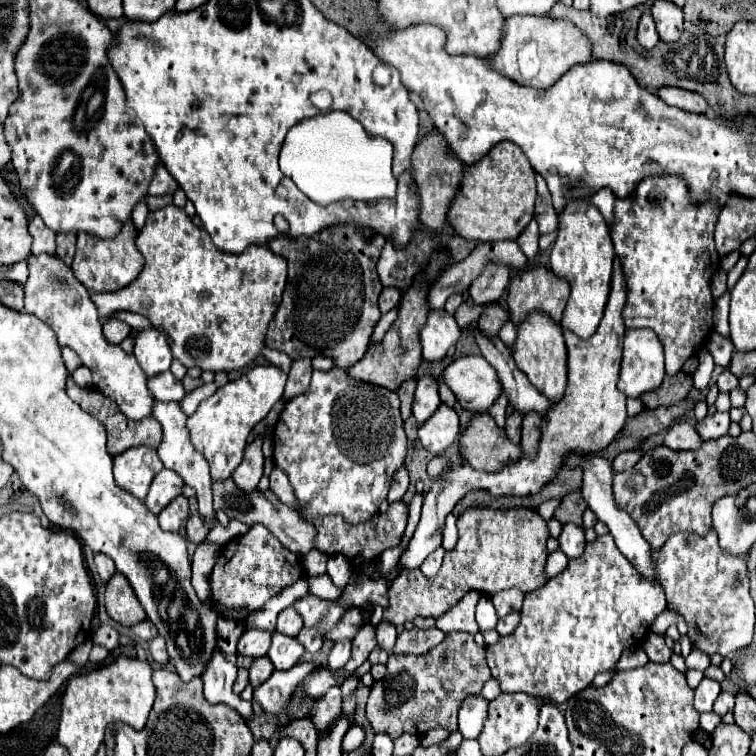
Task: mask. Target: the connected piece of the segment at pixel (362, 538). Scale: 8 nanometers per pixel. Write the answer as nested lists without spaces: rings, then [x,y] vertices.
[[[399,500],[399,502],[391,502],[389,510],[385,514],[377,512],[365,524],[349,524],[343,520],[343,516],[325,516],[325,518],[315,518],[315,520],[307,520],[307,522],[313,524],[317,530],[315,548],[319,552],[323,552],[327,556],[343,554],[351,562],[351,568],[359,570],[363,564],[377,562],[379,556],[387,548],[393,548],[395,544],[399,544],[399,536],[403,536],[403,528],[407,526],[407,516],[409,516],[409,508],[403,500]]]

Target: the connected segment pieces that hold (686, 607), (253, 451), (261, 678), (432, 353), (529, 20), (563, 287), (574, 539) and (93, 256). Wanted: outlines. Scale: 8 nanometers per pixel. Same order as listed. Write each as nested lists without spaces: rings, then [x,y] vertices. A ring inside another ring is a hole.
[[[711,528],[707,536],[677,532],[659,550],[651,550],[655,578],[667,596],[667,608],[677,612],[689,626],[689,640],[707,654],[727,656],[751,644],[755,606],[749,594],[745,556],[727,556]]]
[[[272,433],[259,435],[257,440],[253,440],[243,456],[243,462],[235,468],[233,472],[233,480],[235,484],[243,490],[243,492],[251,492],[257,488],[259,478],[263,476],[263,452],[261,452],[261,444],[266,438],[271,438]]]
[[[267,656],[255,658],[253,664],[251,664],[251,668],[249,668],[249,684],[251,684],[253,688],[257,688],[259,684],[263,684],[263,682],[271,676],[273,670],[275,670],[275,668],[273,668],[273,664],[271,664],[271,660],[269,660]]]
[[[431,310],[427,322],[419,332],[419,340],[423,346],[423,358],[433,362],[441,360],[451,346],[455,346],[461,338],[461,328],[455,318],[445,310]]]
[[[511,16],[503,28],[503,42],[491,64],[501,74],[509,76],[517,84],[533,88],[549,88],[559,80],[571,66],[591,62],[593,48],[591,40],[567,20],[549,16]]]
[[[531,266],[527,272],[513,276],[509,284],[509,316],[515,324],[519,324],[527,312],[541,310],[553,316],[555,322],[561,322],[567,298],[569,282],[565,278],[553,276],[553,270],[545,266]]]
[[[565,524],[559,536],[559,550],[563,550],[569,558],[577,558],[585,550],[585,530],[575,524]]]
[[[131,218],[127,220],[127,224],[123,224],[119,236],[113,236],[111,240],[95,240],[95,236],[87,236],[87,232],[81,232],[77,236],[77,252],[73,260],[75,276],[95,292],[115,292],[125,288],[139,276],[145,264],[143,254],[135,246],[135,238],[137,230]]]

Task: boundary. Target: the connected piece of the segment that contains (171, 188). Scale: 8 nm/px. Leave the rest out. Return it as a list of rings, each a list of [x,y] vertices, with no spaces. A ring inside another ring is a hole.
[[[163,164],[155,166],[155,176],[149,184],[149,194],[151,196],[163,196],[163,194],[173,194],[177,190],[177,182],[173,180],[173,176],[165,170]]]

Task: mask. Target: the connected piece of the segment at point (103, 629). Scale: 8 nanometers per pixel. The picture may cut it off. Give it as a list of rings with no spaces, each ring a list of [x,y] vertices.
[[[101,624],[101,626],[97,626],[97,628],[93,630],[91,642],[93,642],[93,644],[101,644],[101,646],[113,650],[113,648],[119,646],[119,642],[117,642],[117,630],[113,630],[113,628],[107,626],[107,624]]]

